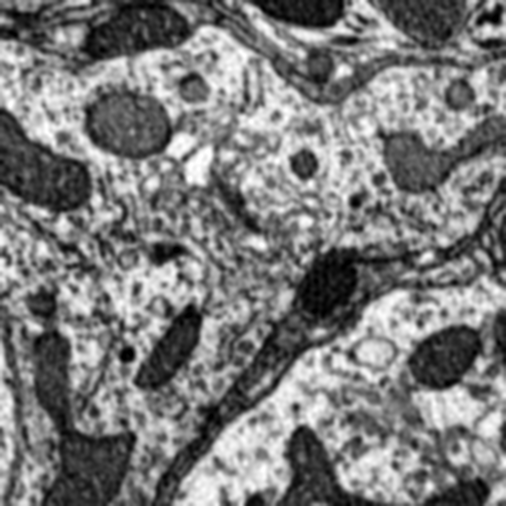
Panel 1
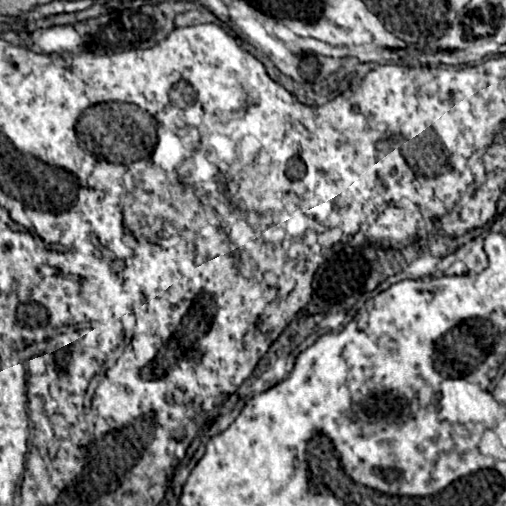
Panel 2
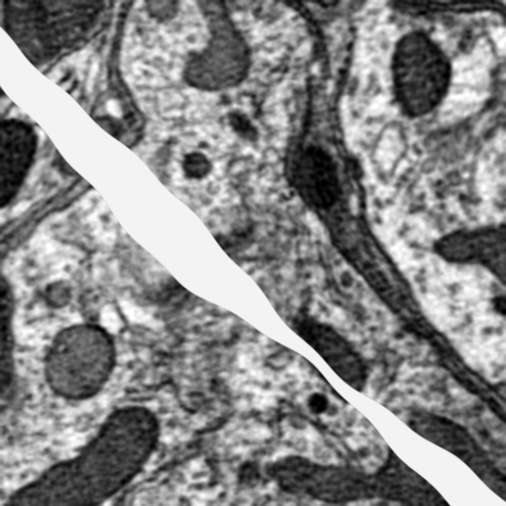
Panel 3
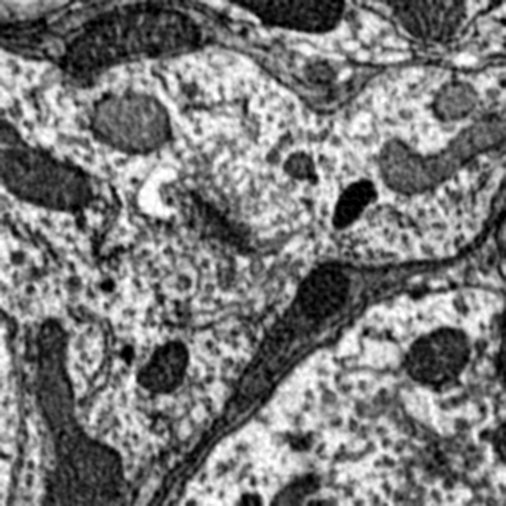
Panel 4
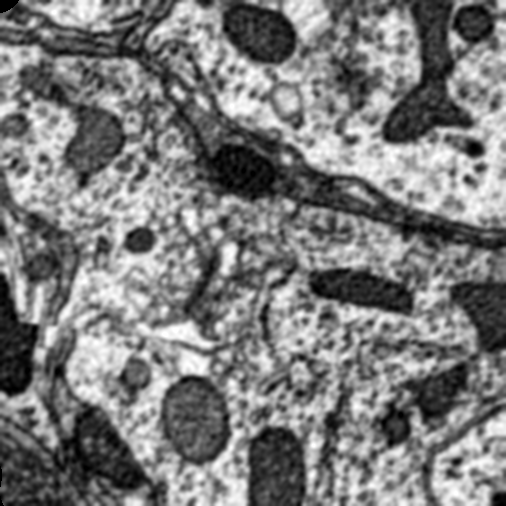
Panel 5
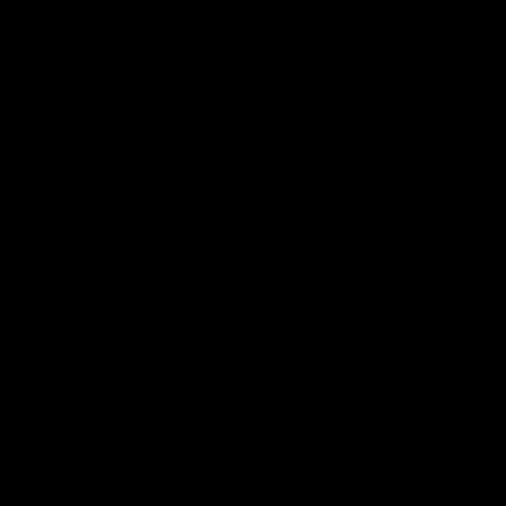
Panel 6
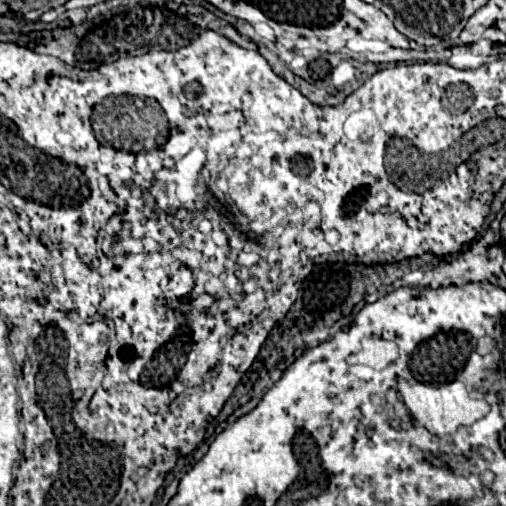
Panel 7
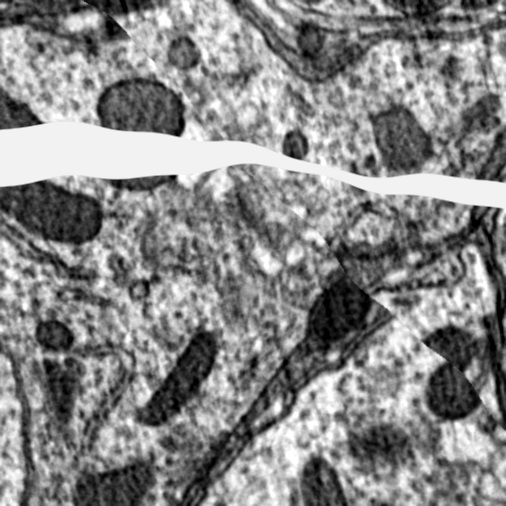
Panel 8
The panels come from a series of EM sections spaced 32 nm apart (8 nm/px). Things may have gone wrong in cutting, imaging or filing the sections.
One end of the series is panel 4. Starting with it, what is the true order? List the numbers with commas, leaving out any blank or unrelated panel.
4, 7, 3, 1, 5, 8, 2

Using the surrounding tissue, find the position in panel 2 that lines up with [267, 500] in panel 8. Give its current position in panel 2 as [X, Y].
[268, 464]

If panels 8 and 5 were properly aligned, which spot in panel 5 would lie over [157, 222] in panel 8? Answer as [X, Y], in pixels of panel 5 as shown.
[251, 376]

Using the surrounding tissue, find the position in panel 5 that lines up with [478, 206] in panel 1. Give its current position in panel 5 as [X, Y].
[110, 65]

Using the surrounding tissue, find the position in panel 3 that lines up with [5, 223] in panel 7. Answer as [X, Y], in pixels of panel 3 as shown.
[157, 494]

